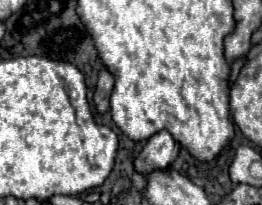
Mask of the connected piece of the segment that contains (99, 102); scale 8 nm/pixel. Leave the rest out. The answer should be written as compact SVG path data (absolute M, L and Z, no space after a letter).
M102 68L100 70L100 76L98 76L98 86L96 86L96 92L94 92L94 106L100 114L104 114L110 106L110 94L112 94L112 88L114 88L114 76Z

